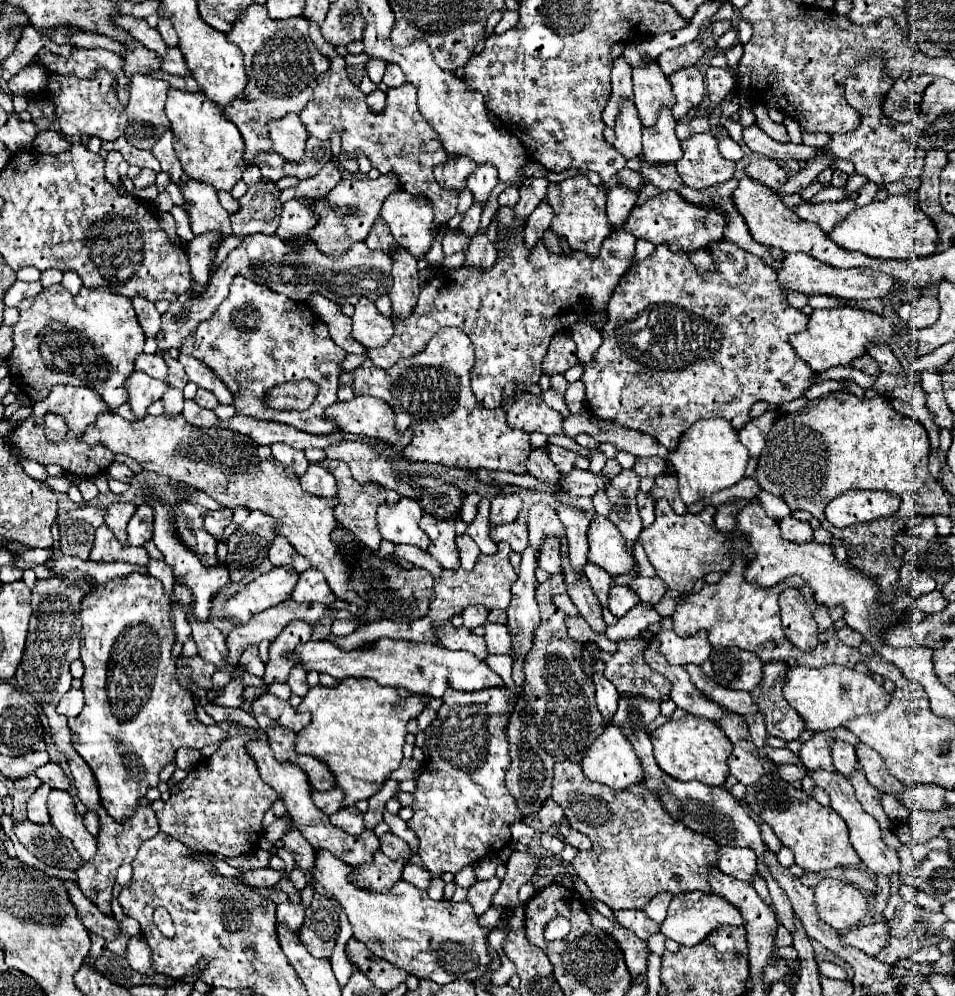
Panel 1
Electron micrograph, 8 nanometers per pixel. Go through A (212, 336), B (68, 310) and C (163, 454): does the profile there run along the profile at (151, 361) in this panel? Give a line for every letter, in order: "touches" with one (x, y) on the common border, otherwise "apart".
A: apart
B: touches (135, 360)
C: apart

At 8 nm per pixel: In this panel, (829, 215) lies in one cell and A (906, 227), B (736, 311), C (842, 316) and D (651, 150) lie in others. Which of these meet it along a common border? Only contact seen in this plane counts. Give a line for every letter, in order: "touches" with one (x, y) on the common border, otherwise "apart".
A: touches (841, 220)
B: apart
C: apart
D: apart

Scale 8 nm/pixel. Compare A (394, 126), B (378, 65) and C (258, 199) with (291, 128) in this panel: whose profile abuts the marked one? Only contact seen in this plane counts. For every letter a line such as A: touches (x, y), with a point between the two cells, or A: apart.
A: touches (304, 125)
B: apart
C: apart

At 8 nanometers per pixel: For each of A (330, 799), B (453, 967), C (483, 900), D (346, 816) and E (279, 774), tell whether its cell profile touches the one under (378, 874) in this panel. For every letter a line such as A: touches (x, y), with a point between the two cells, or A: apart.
A: apart
B: touches (367, 889)
C: apart
D: apart
E: touches (368, 861)

